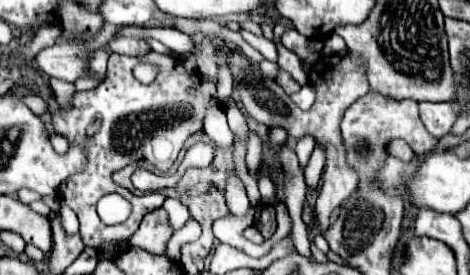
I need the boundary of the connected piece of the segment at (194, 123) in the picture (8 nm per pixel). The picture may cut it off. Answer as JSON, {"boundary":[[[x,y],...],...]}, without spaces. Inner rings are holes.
{"boundary":[[[150,50],[148,54],[144,54],[140,62],[154,62],[160,66],[160,74],[152,84],[144,86],[132,76],[132,68],[138,64],[138,58],[110,54],[108,78],[94,90],[76,92],[72,100],[74,108],[60,110],[58,114],[52,116],[56,132],[62,134],[70,144],[78,144],[88,152],[88,170],[72,174],[64,180],[64,202],[78,214],[80,236],[84,244],[94,248],[102,240],[108,242],[129,240],[138,230],[144,214],[164,204],[164,194],[132,196],[126,188],[114,186],[112,172],[138,160],[154,164],[154,168],[160,172],[168,172],[176,162],[176,156],[182,150],[188,136],[202,132],[206,110],[210,106],[230,106],[234,102],[232,96],[218,98],[216,84],[200,74],[190,74],[182,66],[180,58],[172,58],[170,54],[156,54]],[[130,114],[132,114],[132,122],[128,122],[130,128],[118,128],[124,118],[130,118]],[[110,192],[118,192],[132,204],[130,218],[116,226],[106,226],[96,214],[96,202]]]}

